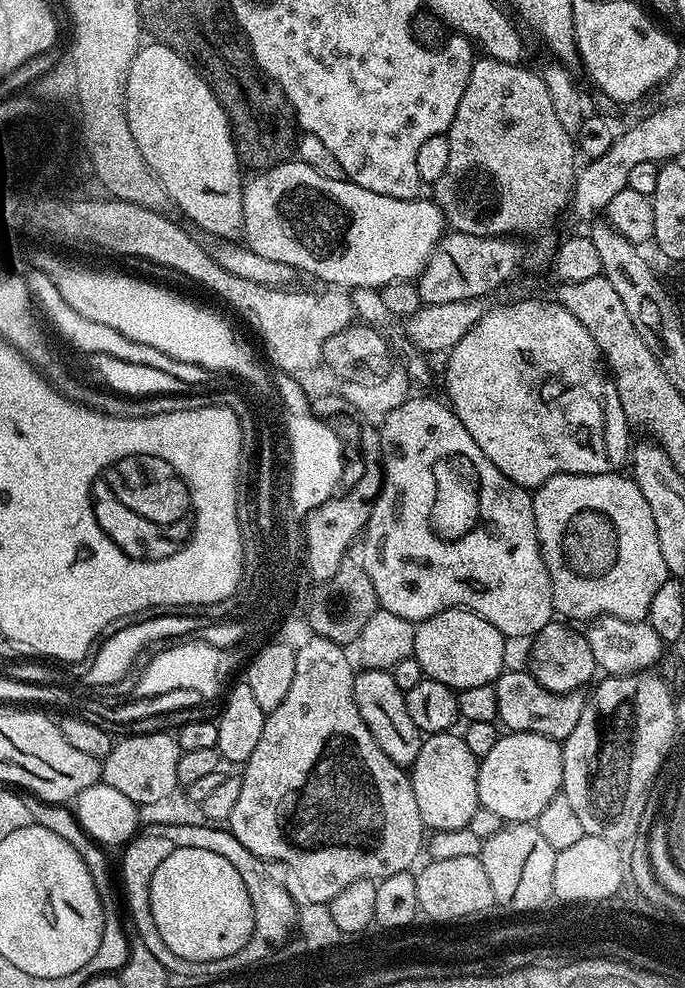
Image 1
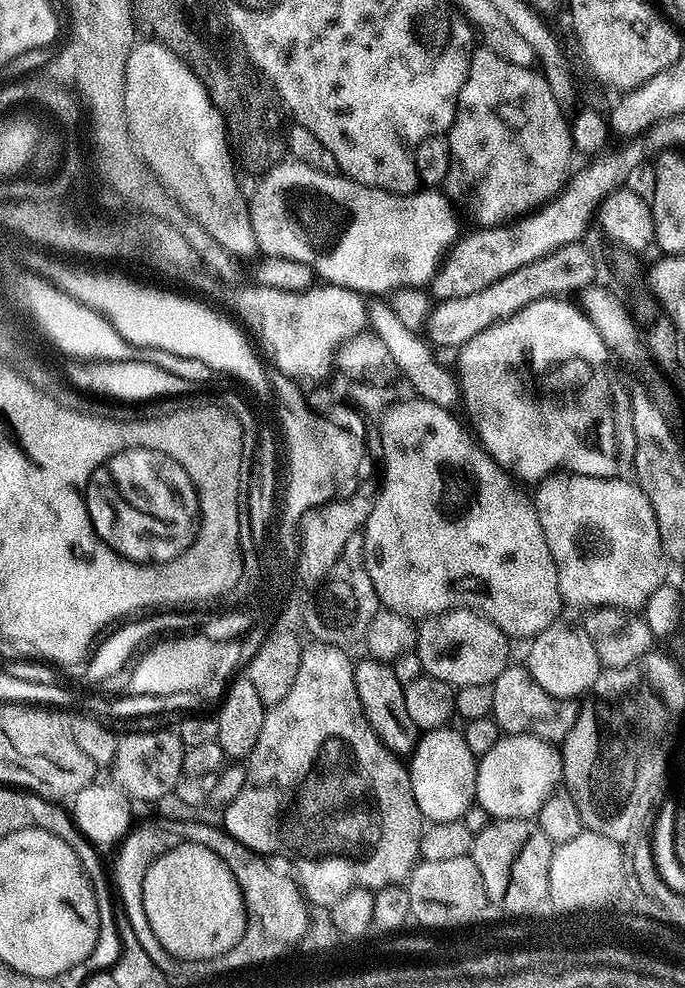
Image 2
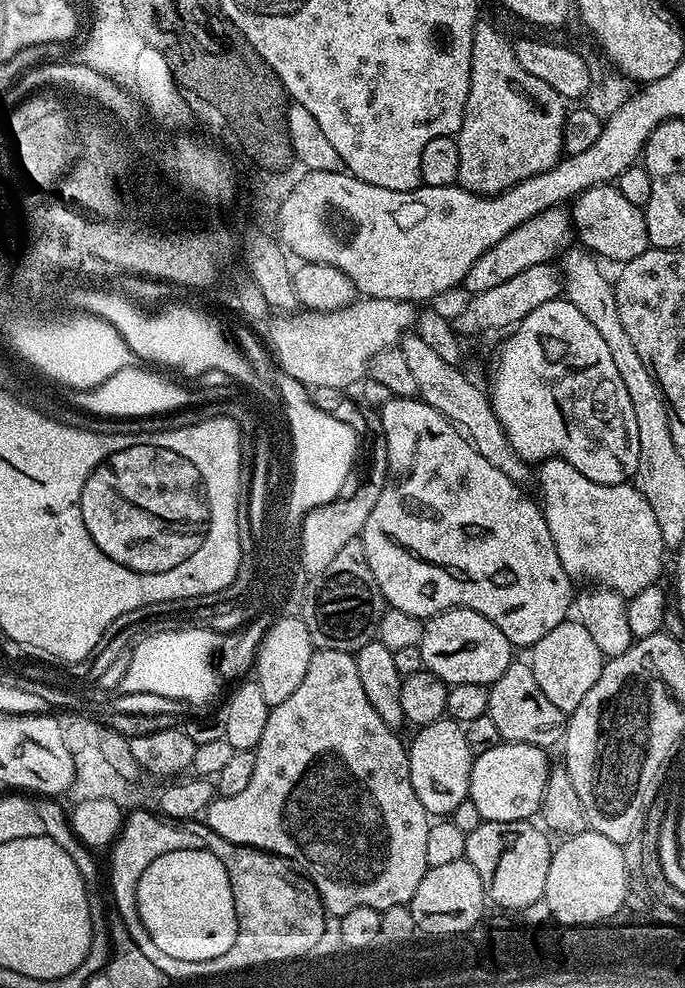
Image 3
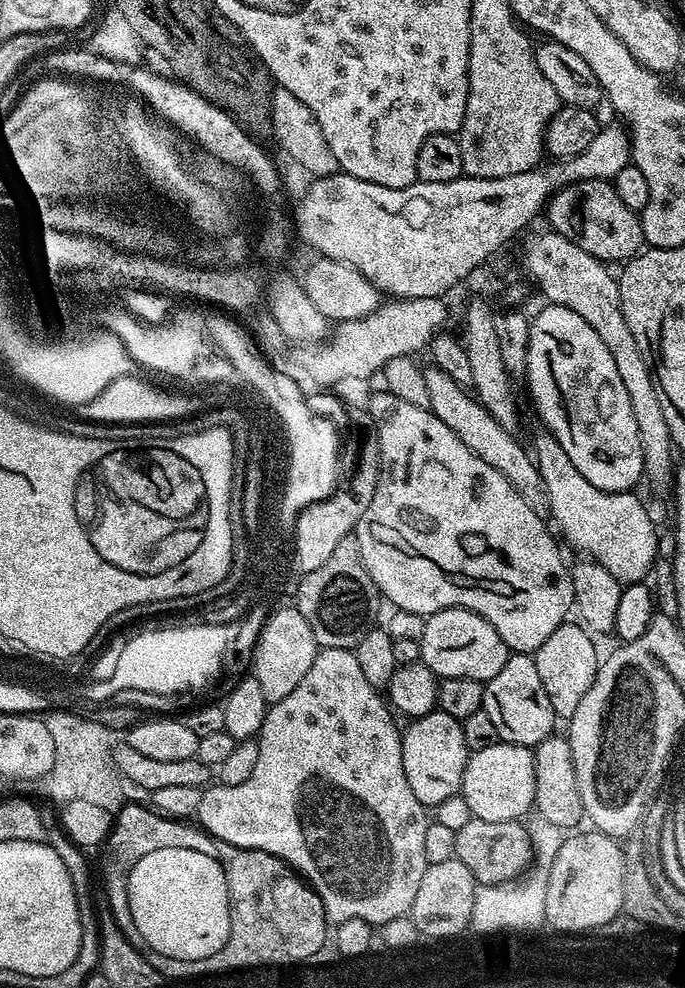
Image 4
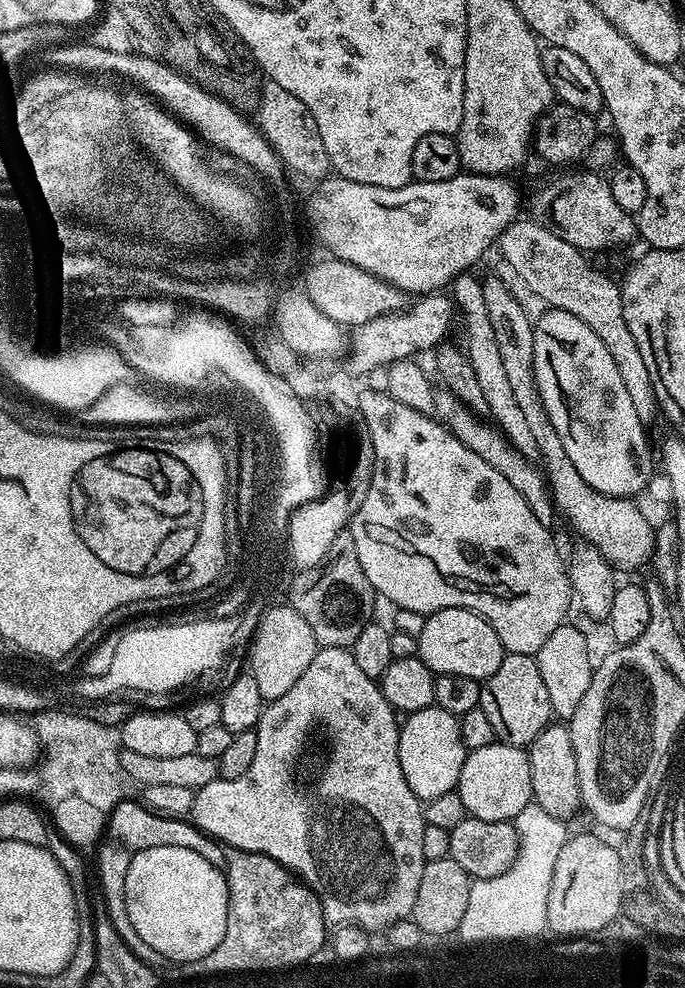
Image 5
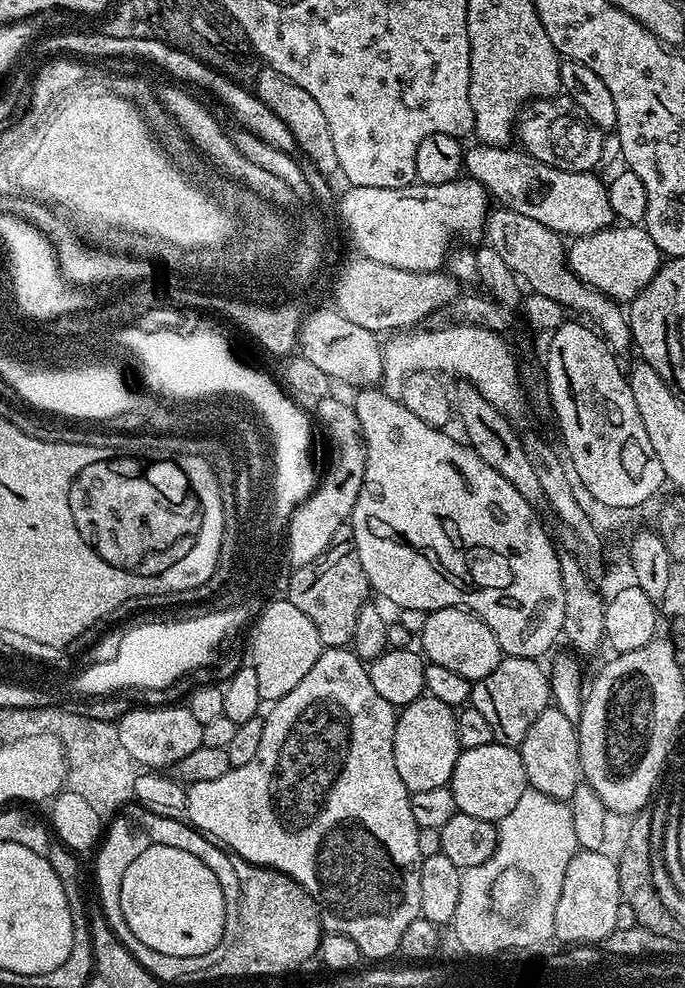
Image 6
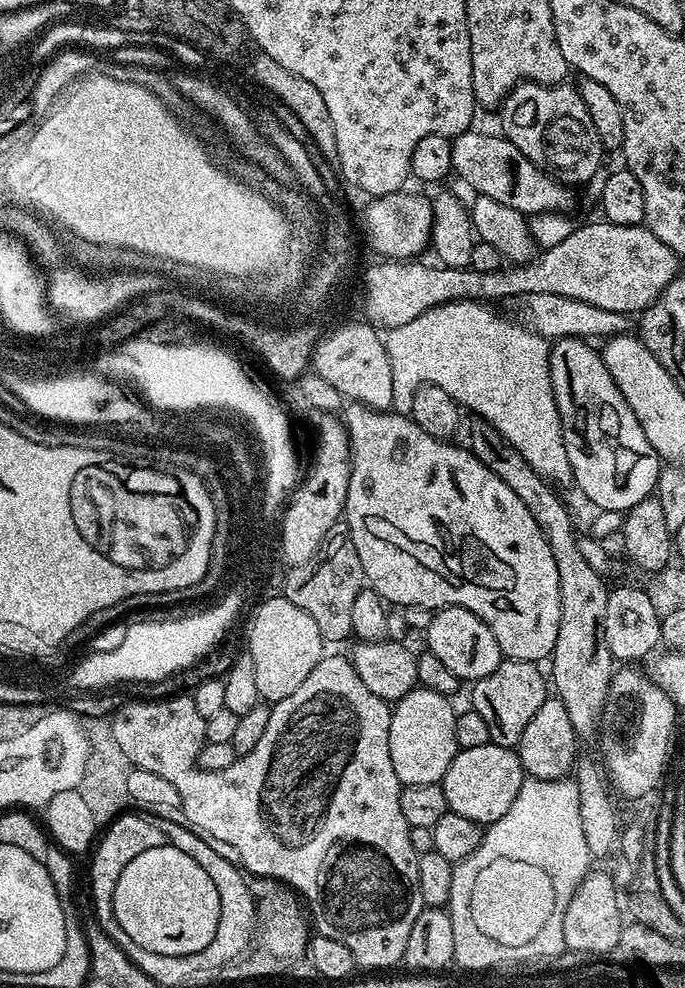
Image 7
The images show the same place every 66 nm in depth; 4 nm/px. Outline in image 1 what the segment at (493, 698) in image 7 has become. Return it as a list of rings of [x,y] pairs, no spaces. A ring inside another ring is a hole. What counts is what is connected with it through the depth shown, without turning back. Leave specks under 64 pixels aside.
[[[505,670],[500,673],[494,687],[498,694],[498,720],[501,725],[505,724],[508,732],[542,734],[557,742],[565,740],[570,730],[574,730],[586,699],[585,693],[580,690],[551,692],[546,686],[540,685],[528,670],[524,672]]]

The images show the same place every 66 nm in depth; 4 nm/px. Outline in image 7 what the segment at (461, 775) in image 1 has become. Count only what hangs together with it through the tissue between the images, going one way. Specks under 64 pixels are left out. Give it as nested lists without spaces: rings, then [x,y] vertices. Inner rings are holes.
[[[415,687],[400,700],[395,701],[390,718],[390,762],[394,762],[394,774],[398,774],[401,785],[413,784],[426,786],[440,784],[446,770],[450,770],[450,762],[458,751],[454,738],[454,722],[457,709],[452,708],[453,701],[442,694],[434,694],[434,690]]]

